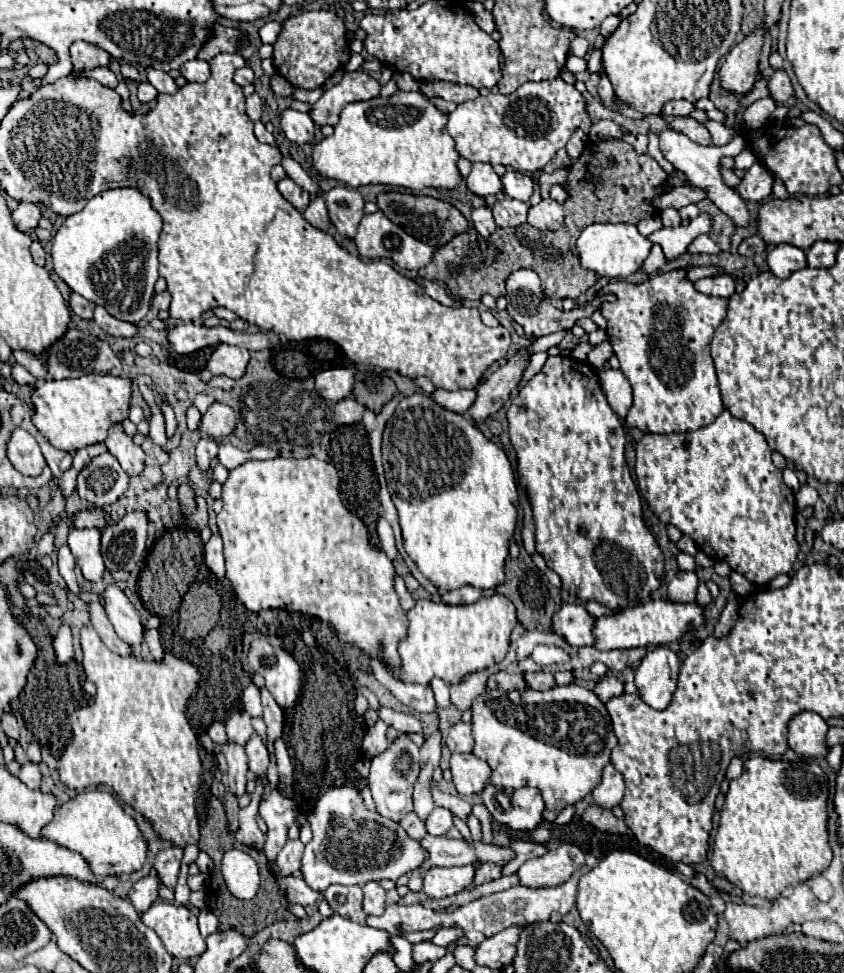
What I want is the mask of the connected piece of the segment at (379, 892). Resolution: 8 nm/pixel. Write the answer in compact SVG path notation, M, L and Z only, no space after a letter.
M377 882L363 886L363 912L367 916L381 916L385 912L385 890Z

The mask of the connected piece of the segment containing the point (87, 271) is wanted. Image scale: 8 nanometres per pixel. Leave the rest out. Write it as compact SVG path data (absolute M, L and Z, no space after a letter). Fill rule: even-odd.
M117 188L97 194L87 206L69 216L57 230L53 238L53 268L55 274L77 294L87 298L93 304L103 306L111 316L119 320L129 320L137 324L149 310L149 302L153 296L153 284L159 278L159 260L157 260L157 238L161 234L161 216L153 212L149 198L145 198L135 188Z

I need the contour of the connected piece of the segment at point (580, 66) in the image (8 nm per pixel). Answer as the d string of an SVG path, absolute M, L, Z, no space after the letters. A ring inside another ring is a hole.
M569 56L567 64L565 64L565 70L573 72L573 74L579 74L579 72L587 70L587 60L585 58L577 58L577 56Z

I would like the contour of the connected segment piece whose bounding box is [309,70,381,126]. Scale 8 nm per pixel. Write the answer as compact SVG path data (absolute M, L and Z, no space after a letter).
M363 70L345 72L343 80L333 88L325 90L323 96L313 104L309 116L317 126L325 126L325 124L335 126L339 122L341 110L347 104L359 102L359 100L371 100L379 96L379 90L381 90L379 82L371 78L367 72Z

